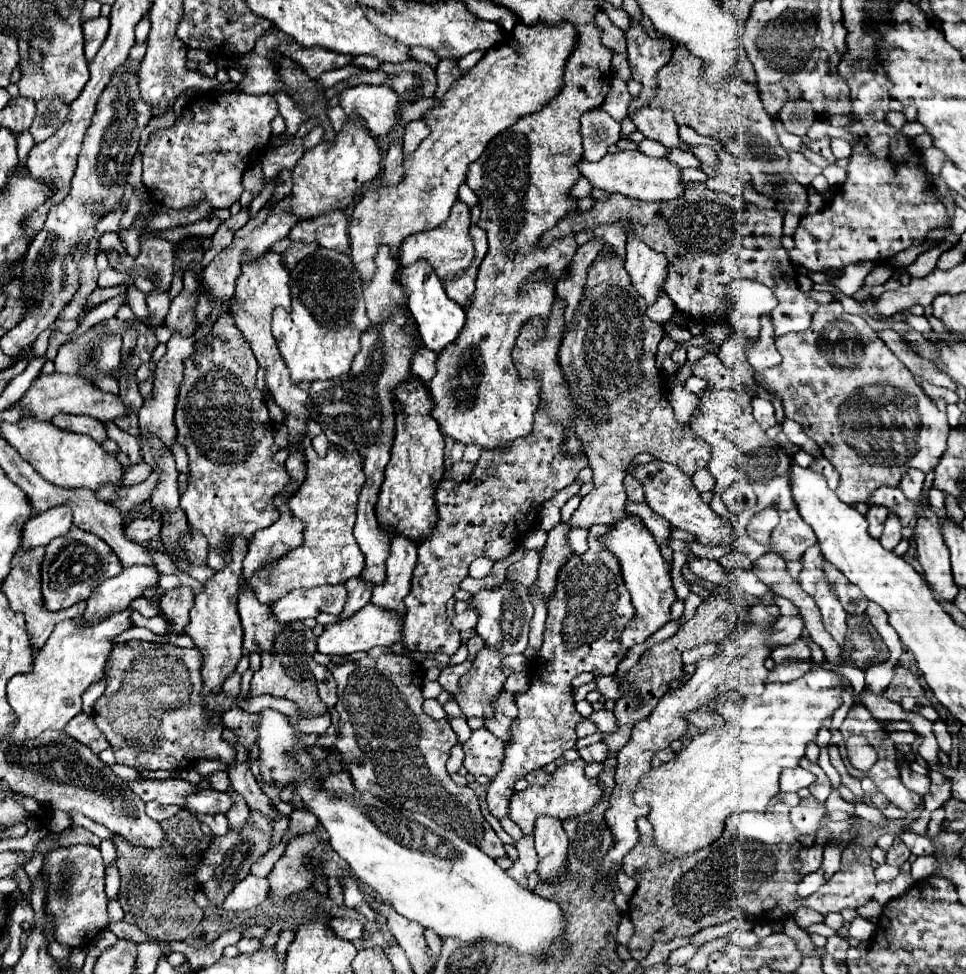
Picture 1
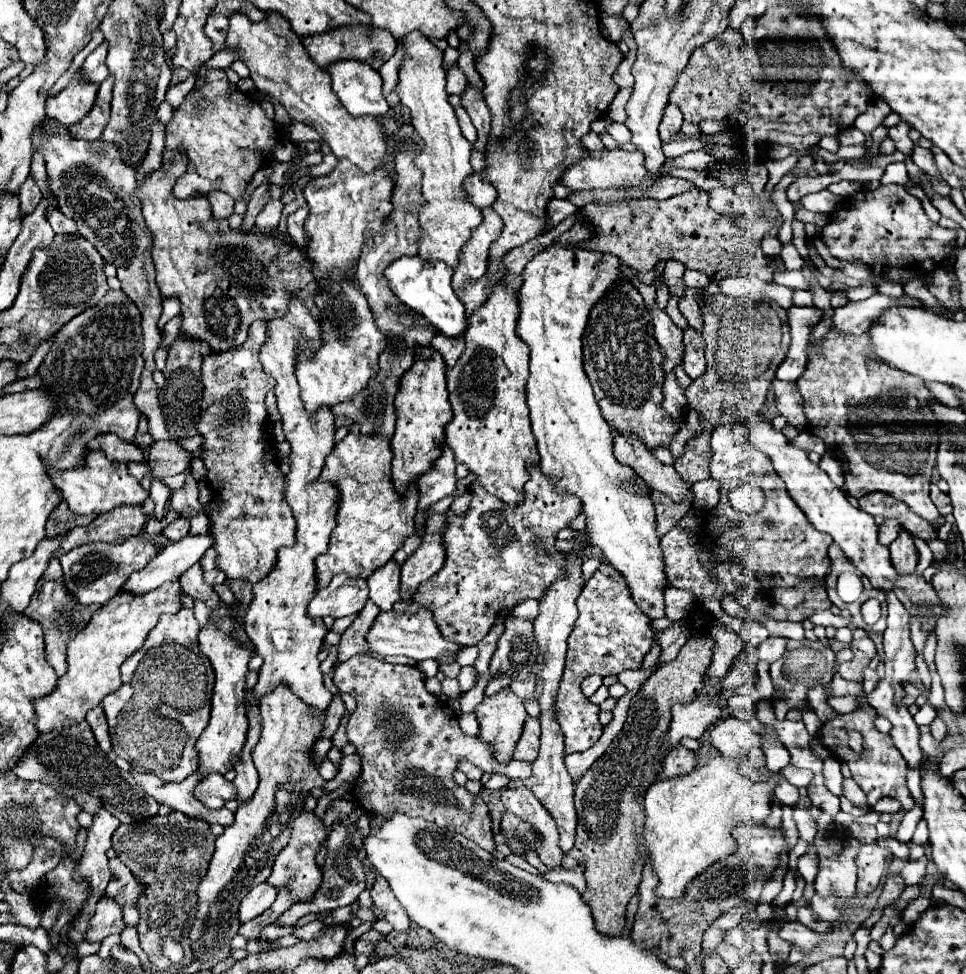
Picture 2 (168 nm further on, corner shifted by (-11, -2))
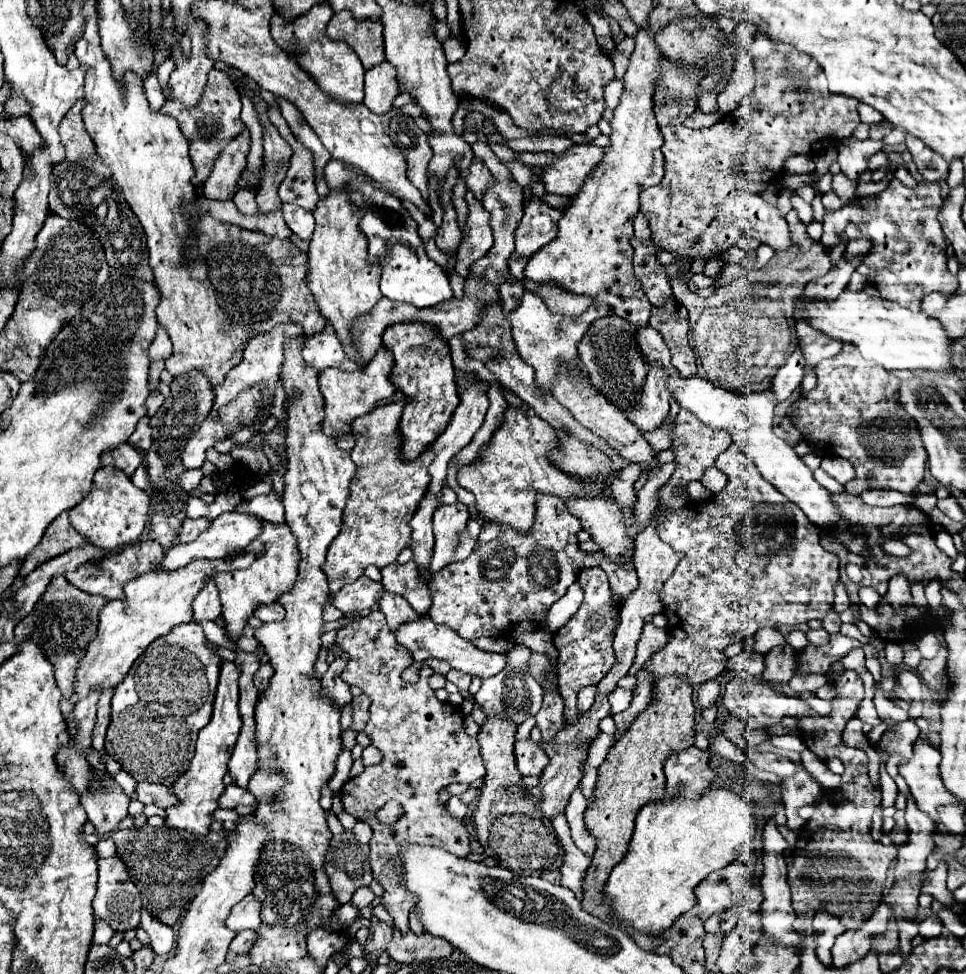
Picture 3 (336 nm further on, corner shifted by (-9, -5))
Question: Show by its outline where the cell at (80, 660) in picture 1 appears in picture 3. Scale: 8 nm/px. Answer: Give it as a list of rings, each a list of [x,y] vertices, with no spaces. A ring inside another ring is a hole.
[[[237,555],[233,563],[225,559],[215,561],[191,561],[189,565],[163,573],[163,571],[147,571],[125,585],[125,601],[107,601],[107,605],[99,611],[99,627],[97,637],[85,649],[85,655],[79,661],[79,669],[75,675],[75,693],[71,695],[71,703],[77,703],[89,691],[103,693],[105,689],[117,687],[127,671],[131,669],[133,661],[147,649],[151,641],[161,635],[167,635],[171,627],[191,621],[193,609],[191,603],[205,585],[207,577],[213,577],[219,571],[233,571],[233,569],[247,569],[255,561],[253,555]]]

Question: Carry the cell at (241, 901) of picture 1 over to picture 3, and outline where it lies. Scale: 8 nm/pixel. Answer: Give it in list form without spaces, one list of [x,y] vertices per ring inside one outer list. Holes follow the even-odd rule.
[[[247,895],[231,909],[231,915],[225,923],[233,931],[257,929],[261,925],[261,901],[255,899],[255,895]]]

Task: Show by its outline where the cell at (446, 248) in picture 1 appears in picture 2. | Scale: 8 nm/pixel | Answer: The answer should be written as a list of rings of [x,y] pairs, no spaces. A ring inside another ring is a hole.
[[[419,32],[403,36],[401,46],[405,48],[405,58],[399,66],[397,94],[401,104],[411,110],[411,124],[425,140],[423,152],[415,158],[415,164],[423,172],[423,196],[427,200],[421,208],[419,256],[423,256],[423,260],[441,260],[455,268],[463,244],[471,238],[471,228],[481,224],[481,210],[463,196],[463,180],[473,174],[469,162],[473,144],[461,134],[455,110],[447,100],[443,52]]]

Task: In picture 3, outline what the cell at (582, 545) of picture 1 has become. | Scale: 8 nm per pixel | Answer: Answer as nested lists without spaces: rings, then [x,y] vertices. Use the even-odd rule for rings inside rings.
[[[573,583],[569,587],[569,591],[557,601],[553,603],[553,607],[547,611],[547,619],[545,619],[545,629],[555,633],[557,629],[561,629],[579,609],[583,601],[583,591],[581,591],[581,583]]]

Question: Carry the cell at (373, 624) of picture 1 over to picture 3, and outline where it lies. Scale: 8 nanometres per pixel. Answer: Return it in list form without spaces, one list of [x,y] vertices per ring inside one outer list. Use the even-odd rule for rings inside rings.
[[[419,615],[419,619],[415,619],[413,623],[405,623],[395,631],[395,639],[401,647],[405,647],[415,661],[427,661],[429,657],[435,659],[445,659],[447,663],[451,663],[453,669],[465,671],[469,675],[479,675],[481,679],[491,677],[495,673],[499,673],[505,667],[505,655],[501,653],[491,653],[491,651],[481,651],[477,649],[471,641],[461,639],[453,629],[445,627],[445,625],[437,625],[433,623],[429,617]]]

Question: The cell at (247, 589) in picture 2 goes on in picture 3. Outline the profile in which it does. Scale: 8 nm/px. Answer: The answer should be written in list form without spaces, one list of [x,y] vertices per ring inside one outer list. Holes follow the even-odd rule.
[[[275,601],[275,603],[269,603],[269,605],[257,607],[253,615],[259,617],[261,621],[281,621],[283,615],[285,615],[285,609]]]

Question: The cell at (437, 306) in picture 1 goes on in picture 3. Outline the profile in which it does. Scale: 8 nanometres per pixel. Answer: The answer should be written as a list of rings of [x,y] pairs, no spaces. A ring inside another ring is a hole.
[[[331,159],[325,165],[325,179],[329,189],[343,187],[343,181],[351,187],[351,199],[355,205],[365,209],[365,215],[359,221],[361,231],[367,239],[371,239],[371,245],[381,243],[381,253],[373,255],[373,261],[379,259],[381,263],[381,293],[393,301],[411,303],[413,307],[433,307],[447,299],[451,299],[453,289],[449,285],[449,275],[443,271],[435,261],[431,261],[425,253],[423,241],[417,235],[417,223],[411,219],[411,215],[403,209],[401,201],[397,197],[391,197],[379,189],[373,189],[363,177],[357,177],[355,173],[349,173],[341,161]]]

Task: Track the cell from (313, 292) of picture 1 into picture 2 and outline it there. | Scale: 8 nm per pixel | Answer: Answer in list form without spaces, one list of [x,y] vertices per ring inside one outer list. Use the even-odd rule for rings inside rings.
[[[351,280],[327,282],[325,286],[319,286],[319,294],[315,296],[315,302],[321,310],[319,326],[321,326],[323,342],[313,360],[307,360],[303,354],[299,354],[299,362],[295,370],[301,386],[301,398],[305,402],[305,410],[311,412],[311,416],[321,406],[331,408],[359,394],[367,386],[369,378],[377,374],[379,370],[377,358],[385,348],[385,336],[375,324],[367,298],[355,288]]]

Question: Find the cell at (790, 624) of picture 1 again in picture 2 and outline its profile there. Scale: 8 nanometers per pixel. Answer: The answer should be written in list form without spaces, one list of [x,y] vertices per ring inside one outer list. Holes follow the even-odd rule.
[[[769,636],[765,642],[759,644],[757,648],[757,660],[765,660],[765,662],[775,662],[785,654],[785,644],[787,638],[777,638],[777,636]]]

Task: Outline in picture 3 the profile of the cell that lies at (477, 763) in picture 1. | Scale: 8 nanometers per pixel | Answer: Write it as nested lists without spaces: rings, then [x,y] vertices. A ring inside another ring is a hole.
[[[375,609],[369,615],[351,621],[337,631],[339,647],[349,655],[349,663],[341,673],[341,679],[351,687],[359,687],[369,699],[369,721],[363,733],[371,739],[371,745],[383,753],[379,765],[365,767],[365,771],[349,779],[341,789],[343,809],[355,819],[365,821],[373,829],[373,841],[369,841],[373,879],[385,889],[383,907],[395,921],[395,927],[409,931],[409,913],[413,907],[413,895],[401,891],[397,883],[399,875],[387,867],[389,859],[397,855],[401,843],[427,843],[453,851],[459,857],[469,855],[469,831],[463,821],[453,821],[447,807],[439,803],[441,787],[449,783],[473,783],[485,777],[485,765],[475,737],[469,737],[463,729],[463,713],[451,703],[443,703],[435,697],[427,685],[433,669],[423,665],[419,669],[419,681],[403,681],[403,671],[413,663],[409,651],[397,647],[395,635],[389,629],[385,615]],[[387,801],[399,801],[403,815],[393,825],[383,825],[377,819],[377,811]]]

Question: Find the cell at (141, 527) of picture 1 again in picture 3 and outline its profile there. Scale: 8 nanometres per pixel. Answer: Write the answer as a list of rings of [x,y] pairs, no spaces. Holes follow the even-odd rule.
[[[185,519],[181,525],[181,531],[177,535],[179,543],[191,543],[193,539],[199,537],[199,533],[203,533],[209,527],[209,519]]]

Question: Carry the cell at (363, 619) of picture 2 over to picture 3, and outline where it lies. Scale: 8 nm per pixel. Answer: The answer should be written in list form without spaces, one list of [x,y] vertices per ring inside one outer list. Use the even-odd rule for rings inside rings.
[[[335,657],[335,661],[329,663],[327,673],[321,677],[325,695],[329,695],[331,699],[335,699],[335,705],[337,705],[339,709],[345,707],[347,703],[351,703],[351,697],[353,697],[351,691],[349,691],[349,685],[339,677],[341,671],[345,669],[345,665],[347,665],[347,659]]]

